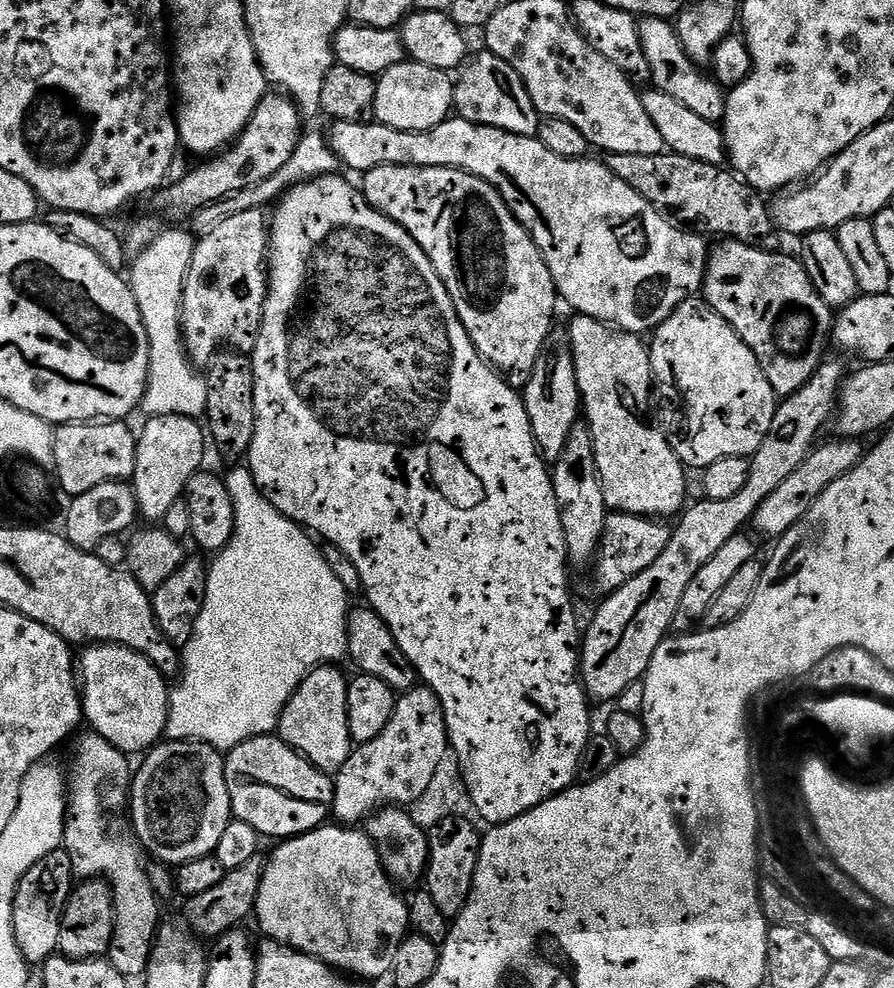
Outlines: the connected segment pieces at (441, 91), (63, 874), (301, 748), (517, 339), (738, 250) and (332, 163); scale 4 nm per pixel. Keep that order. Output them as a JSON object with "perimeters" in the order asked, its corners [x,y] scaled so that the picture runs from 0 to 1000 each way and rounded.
{"perimeters":[[[[464,63],[446,65],[421,81],[419,124],[451,134],[475,134],[507,116],[509,94],[510,86],[502,74]]],[[[70,860],[51,864],[47,872],[38,872],[38,877],[29,881],[16,909],[16,949],[20,949],[20,962],[25,962],[25,970],[29,970],[32,978],[47,978],[57,968],[64,967],[69,945],[69,925],[82,898],[78,864],[74,864]]],[[[379,675],[352,676],[333,694],[333,698],[320,711],[313,724],[311,744],[333,763],[338,763],[356,779],[375,783],[387,775],[396,756],[391,747],[391,727],[387,723],[388,683],[379,680]]],[[[423,168],[418,172],[406,175],[405,182],[407,182],[405,193],[407,199],[414,204],[414,209],[418,209],[427,217],[432,217],[437,223],[445,225],[445,229],[450,229],[450,233],[454,233],[454,237],[459,237],[459,241],[463,241],[463,245],[468,245],[468,249],[472,249],[477,261],[481,261],[485,273],[490,273],[490,281],[494,281],[503,302],[512,314],[512,322],[517,326],[519,333],[526,338],[526,342],[530,346],[537,361],[546,365],[556,377],[560,378],[574,393],[578,395],[585,394],[600,372],[600,367],[606,358],[610,346],[614,344],[620,335],[617,323],[622,320],[624,297],[620,281],[609,264],[609,258],[602,253],[600,246],[595,244],[595,238],[582,228],[579,221],[568,211],[568,205],[557,196],[557,192],[553,192],[553,188],[548,188],[543,182],[535,180],[530,176],[518,174],[517,172],[508,172],[507,170]]],[[[818,241],[811,242],[809,245],[802,246],[805,247],[795,252],[793,261],[792,261],[792,273],[787,276],[787,290],[785,293],[786,303],[792,305],[792,309],[802,316],[808,322],[812,322],[812,326],[817,326],[817,330],[821,333],[826,339],[830,342],[830,346],[834,346],[834,350],[839,350],[839,354],[843,354],[843,362],[848,362],[848,366],[852,370],[852,374],[857,379],[857,383],[861,387],[861,391],[866,396],[868,396],[869,402],[880,403],[887,401],[889,397],[896,393],[897,391],[902,391],[902,387],[906,387],[906,383],[916,374],[918,368],[923,367],[924,359],[922,360],[922,355],[925,354],[926,348],[928,352],[928,345],[931,344],[931,329],[933,327],[933,316],[932,313],[927,312],[924,305],[917,301],[915,298],[915,294],[911,294],[911,285],[906,285],[906,277],[902,277],[902,273],[899,272],[899,268],[895,266],[894,262],[889,258],[886,259],[871,259],[868,255],[859,255],[864,253],[851,253],[849,250],[842,249],[840,247],[830,247],[827,243],[820,243]]],[[[343,133],[337,139],[333,148],[329,152],[329,156],[324,158],[320,167],[315,168],[314,172],[311,172],[310,176],[304,177],[296,184],[290,185],[286,189],[277,189],[275,192],[266,193],[262,197],[251,202],[242,203],[236,209],[228,210],[226,214],[219,215],[214,224],[214,227],[216,227],[213,227],[214,234],[221,241],[230,240],[236,236],[239,229],[244,229],[253,221],[271,217],[272,214],[280,212],[295,211],[300,205],[303,207],[329,187],[340,186],[342,182],[351,179],[372,177],[381,171],[381,168],[380,161],[372,156],[366,139],[360,134],[358,136],[356,134],[345,135]]]]}

